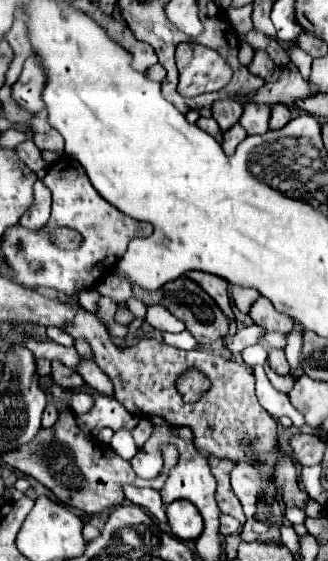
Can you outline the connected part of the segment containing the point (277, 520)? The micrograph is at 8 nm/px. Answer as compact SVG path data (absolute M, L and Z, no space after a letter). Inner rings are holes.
M80 308L72 328L66 328L74 338L84 338L94 354L98 368L112 380L114 398L128 408L134 416L142 418L148 414L158 414L168 418L176 426L188 426L194 434L194 446L208 456L220 460L232 460L234 468L230 472L232 490L240 498L246 524L242 528L244 542L268 542L282 544L280 528L284 524L284 510L278 498L278 488L272 484L272 468L278 460L278 430L274 418L260 406L254 394L254 374L244 364L228 360L220 354L210 354L204 350L178 350L158 340L140 340L132 348L116 348L98 322L96 316ZM186 368L200 368L210 380L212 388L196 404L184 404L176 390L176 376Z

